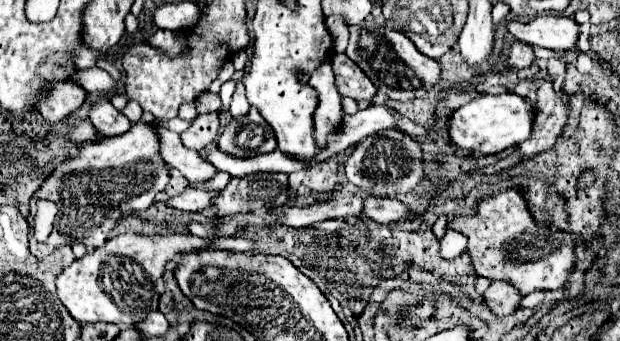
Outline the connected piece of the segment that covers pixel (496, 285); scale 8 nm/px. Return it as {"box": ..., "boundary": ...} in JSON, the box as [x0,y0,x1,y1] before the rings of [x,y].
{"box":[484,281,524,315],"boundary":[[[492,281],[488,291],[484,293],[484,301],[496,315],[512,315],[516,309],[520,309],[520,301],[524,295],[516,287],[512,287],[508,281]]]}

